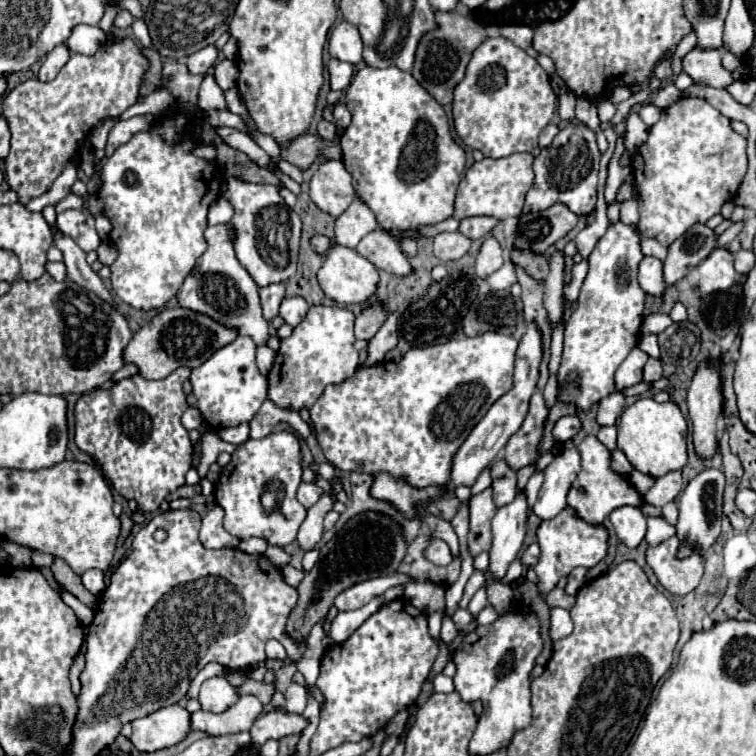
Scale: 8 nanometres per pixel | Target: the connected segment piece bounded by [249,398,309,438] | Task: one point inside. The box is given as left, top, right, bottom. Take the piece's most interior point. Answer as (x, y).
(269, 415)

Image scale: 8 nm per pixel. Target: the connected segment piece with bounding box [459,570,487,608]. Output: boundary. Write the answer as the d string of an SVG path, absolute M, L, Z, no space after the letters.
M475 570L475 572L471 574L471 578L467 580L467 584L465 584L465 594L463 594L463 600L459 602L459 606L461 606L461 608L467 608L469 602L471 602L471 598L473 598L473 594L475 594L479 588L485 588L485 586L487 586L485 574L483 574L481 570Z

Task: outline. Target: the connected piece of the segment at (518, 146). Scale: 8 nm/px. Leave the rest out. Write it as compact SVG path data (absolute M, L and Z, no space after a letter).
M487 25L485 29L487 40L475 50L463 82L459 82L455 88L453 122L457 136L467 146L481 150L487 158L503 158L515 152L531 152L537 146L537 138L541 130L551 122L555 114L557 96L549 84L547 72L539 66L535 58L531 58L525 50L517 48L511 40L503 38L498 26Z

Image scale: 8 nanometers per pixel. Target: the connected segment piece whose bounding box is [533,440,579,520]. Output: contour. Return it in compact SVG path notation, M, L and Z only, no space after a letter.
M571 440L563 444L563 450L559 456L553 458L553 462L547 466L545 482L539 490L539 498L533 506L533 512L539 520L553 520L567 504L567 490L571 488L571 482L577 478L579 472L579 452Z

